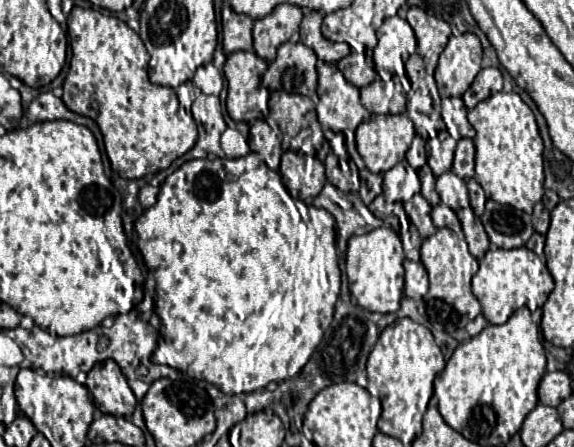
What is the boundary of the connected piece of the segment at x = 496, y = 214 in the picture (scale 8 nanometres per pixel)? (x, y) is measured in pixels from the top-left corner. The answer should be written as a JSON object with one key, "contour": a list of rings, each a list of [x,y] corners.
{"contour":[[[486,201],[482,223],[490,237],[490,243],[500,249],[524,247],[534,233],[530,215],[510,205],[498,205],[494,201]]]}

